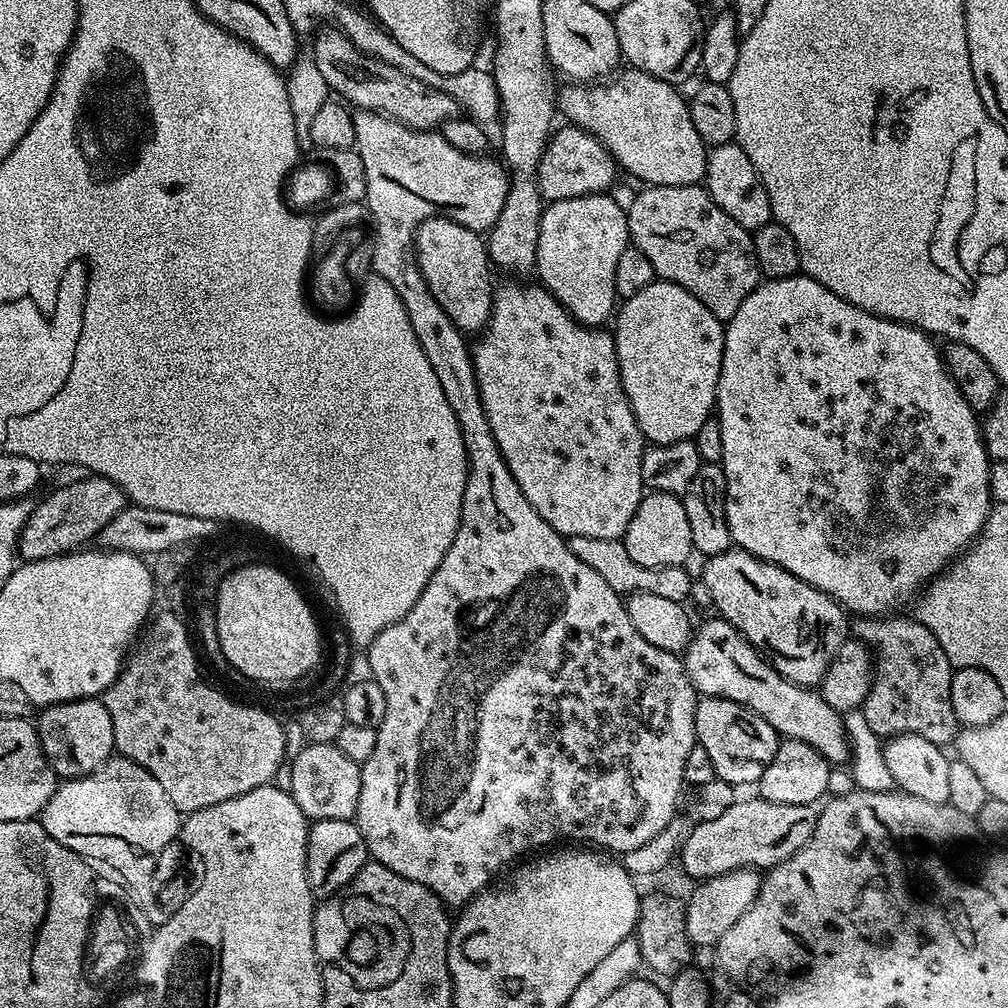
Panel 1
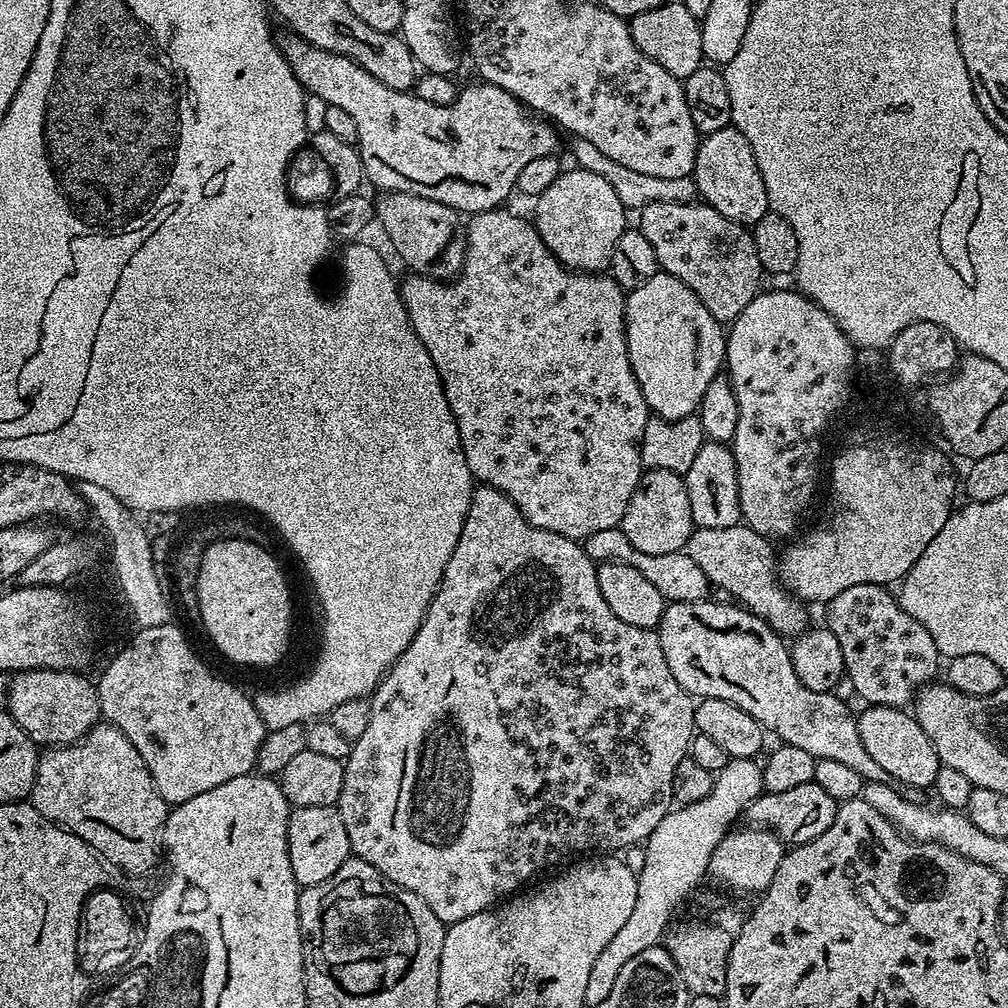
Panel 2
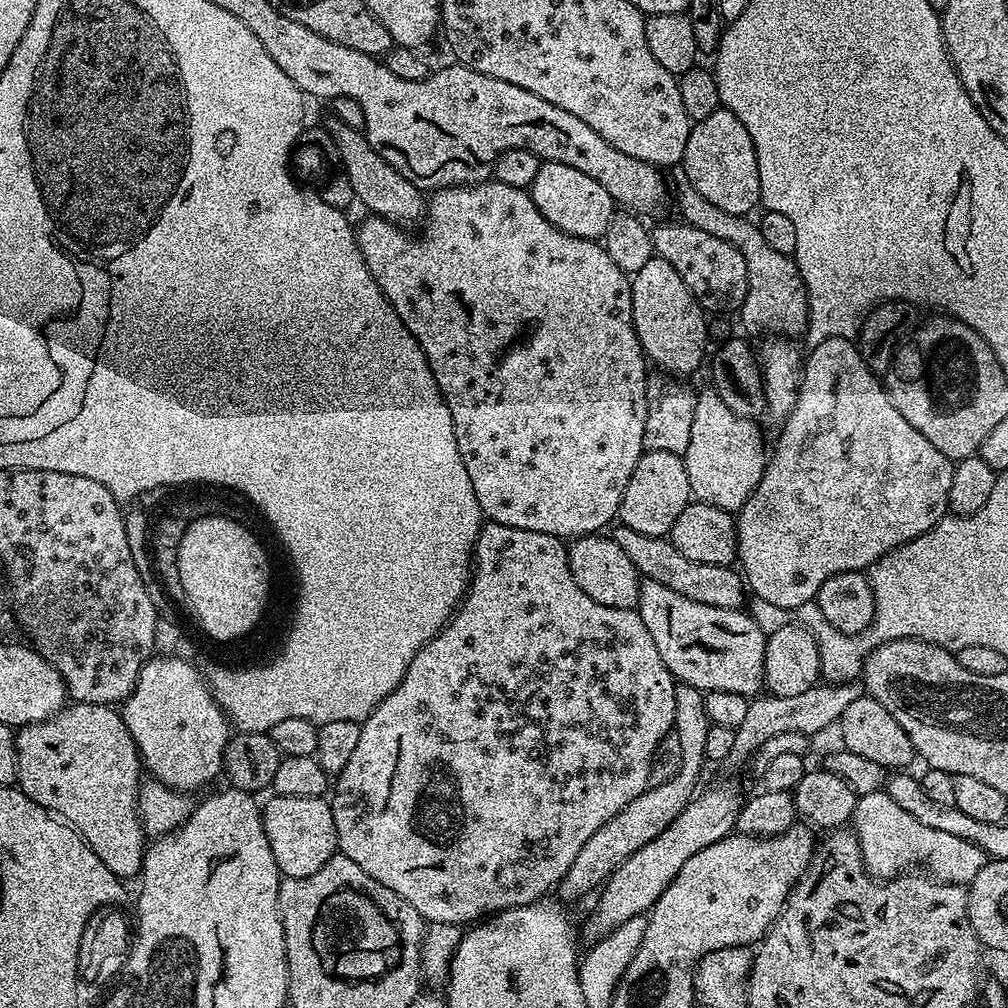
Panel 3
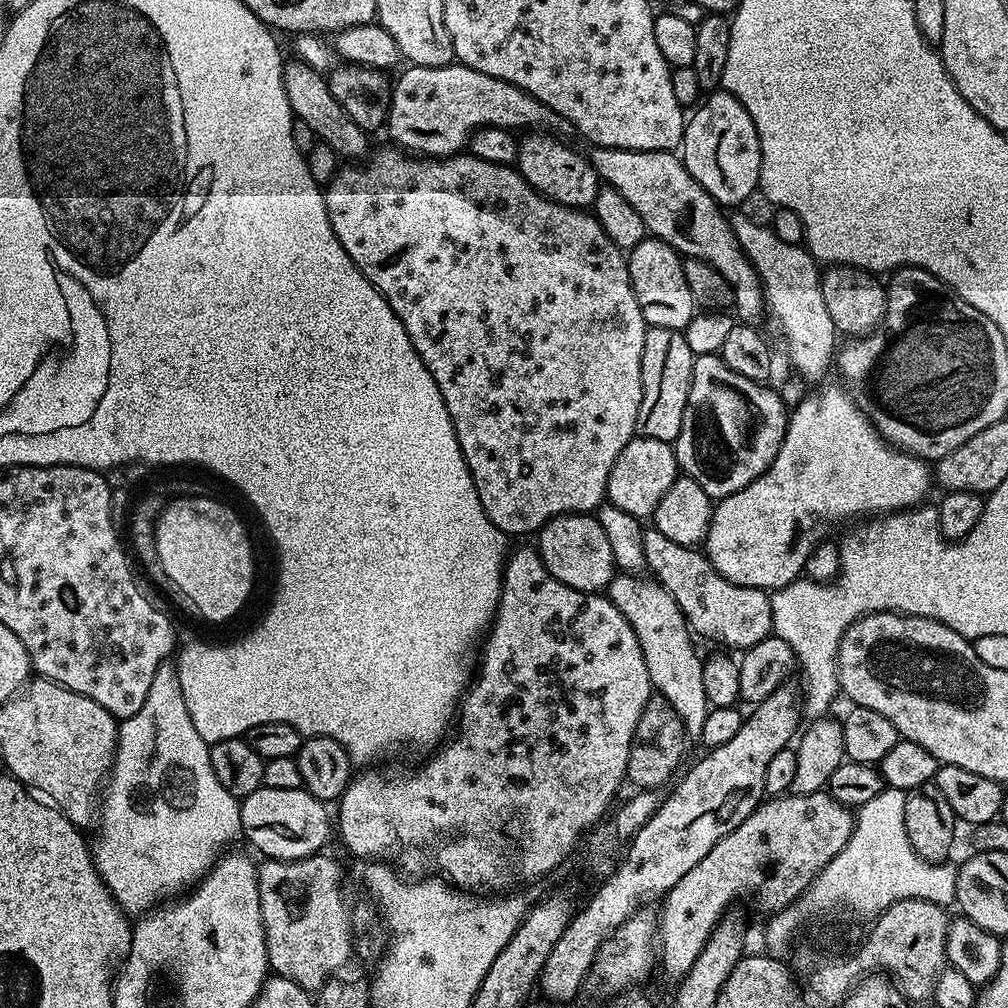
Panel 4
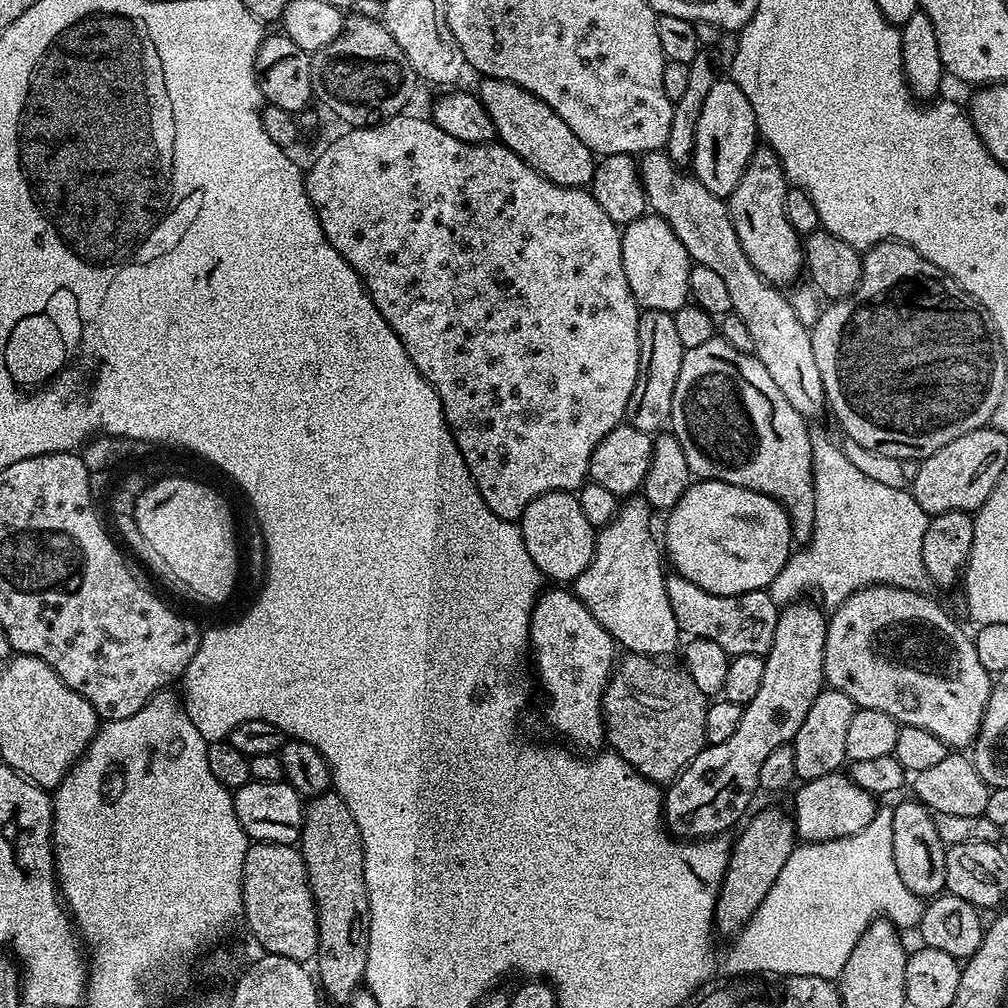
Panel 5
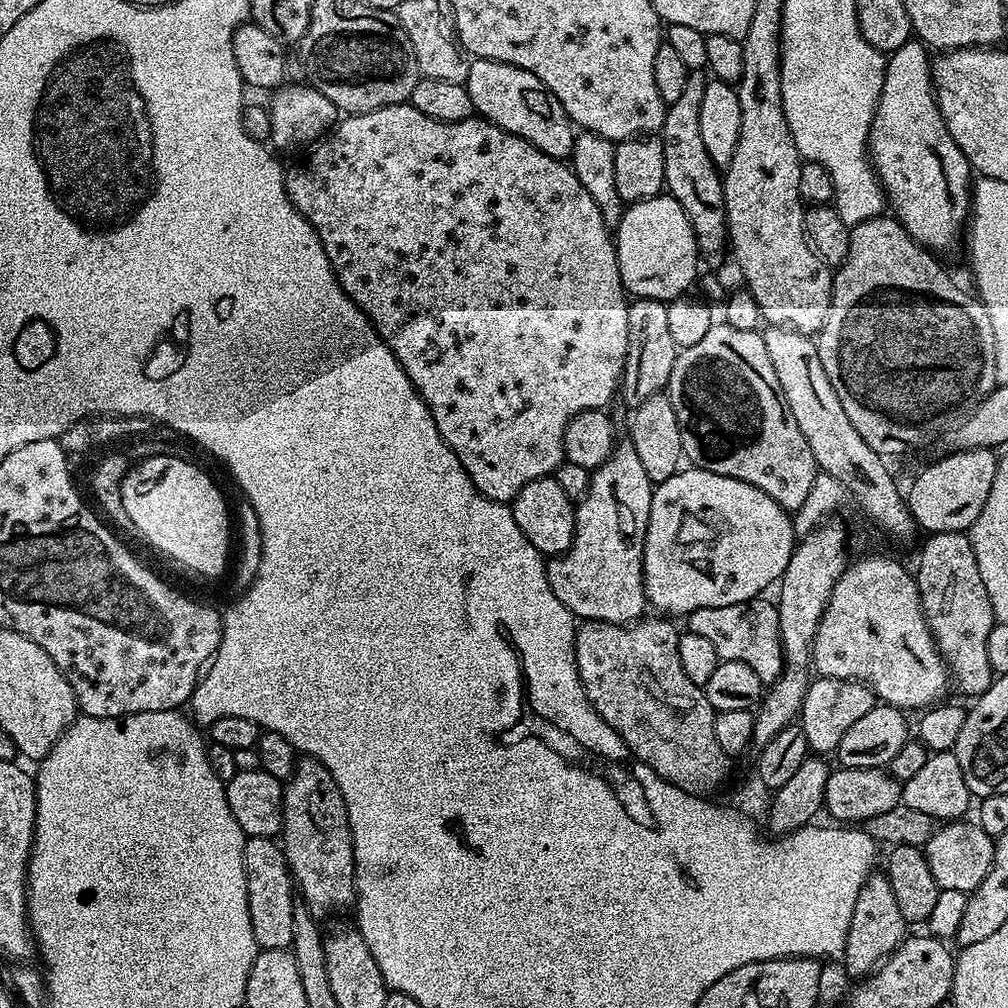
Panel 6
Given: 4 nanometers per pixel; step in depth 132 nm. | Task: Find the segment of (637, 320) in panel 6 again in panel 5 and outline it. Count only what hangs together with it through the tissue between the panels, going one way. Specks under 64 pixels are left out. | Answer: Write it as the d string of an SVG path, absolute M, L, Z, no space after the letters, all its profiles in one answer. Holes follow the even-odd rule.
M662 310L641 311L638 322L638 382L634 382L634 394L630 394L626 423L634 430L656 434L672 419L674 386L678 382L678 370L682 370L682 358L686 349L678 339L678 329L674 327L674 315Z

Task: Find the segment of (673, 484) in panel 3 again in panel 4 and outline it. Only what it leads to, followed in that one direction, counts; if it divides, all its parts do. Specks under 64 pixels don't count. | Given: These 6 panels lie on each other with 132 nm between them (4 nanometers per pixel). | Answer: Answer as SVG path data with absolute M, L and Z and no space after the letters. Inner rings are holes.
M637 434L630 442L626 442L626 446L622 446L622 454L614 458L608 479L607 503L618 506L618 510L626 510L626 514L631 516L651 517L658 502L662 502L662 494L670 490L677 475L675 447L666 442L658 442L658 438L646 438Z

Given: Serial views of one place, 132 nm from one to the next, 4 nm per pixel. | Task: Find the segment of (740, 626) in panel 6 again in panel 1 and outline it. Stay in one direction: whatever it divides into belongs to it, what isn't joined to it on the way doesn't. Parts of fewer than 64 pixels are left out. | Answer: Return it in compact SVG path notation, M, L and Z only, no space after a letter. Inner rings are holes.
M585 536L567 537L570 550L586 566L598 570L602 574L610 590L621 594L633 592L645 592L646 594L659 594L662 598L670 598L670 602L684 604L687 596L692 592L692 576L684 566L670 566L669 568L651 568L650 566L638 566L630 554L626 554L626 546L623 539L611 540L610 538L586 538Z

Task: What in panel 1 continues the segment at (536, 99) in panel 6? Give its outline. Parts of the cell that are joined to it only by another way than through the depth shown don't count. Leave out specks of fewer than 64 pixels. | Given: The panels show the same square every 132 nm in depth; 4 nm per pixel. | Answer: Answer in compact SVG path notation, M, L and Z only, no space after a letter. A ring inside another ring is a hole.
M595 192L578 198L562 198L551 201L540 213L538 230L538 250L536 251L535 275L540 275L539 283L560 301L565 310L579 324L604 326L613 319L614 309L618 304L614 274L622 250L630 246L628 239L628 214L625 205L619 204L612 194Z

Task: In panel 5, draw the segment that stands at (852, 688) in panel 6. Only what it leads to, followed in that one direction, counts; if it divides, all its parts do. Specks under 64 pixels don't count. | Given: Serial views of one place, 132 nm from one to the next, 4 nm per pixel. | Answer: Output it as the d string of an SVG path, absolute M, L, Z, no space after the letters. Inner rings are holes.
M825 687L824 691L818 694L818 698L814 698L814 706L810 706L810 711L806 713L802 726L798 726L798 734L791 743L796 774L801 781L822 778L845 767L846 733L850 727L850 718L854 718L856 709L853 700L833 688Z

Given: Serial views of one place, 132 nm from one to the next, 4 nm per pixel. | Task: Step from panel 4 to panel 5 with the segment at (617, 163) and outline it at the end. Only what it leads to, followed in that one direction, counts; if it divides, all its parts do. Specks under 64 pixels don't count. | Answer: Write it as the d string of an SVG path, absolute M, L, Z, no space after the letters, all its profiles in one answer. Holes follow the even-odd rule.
M667 151L646 152L639 157L640 181L644 187L644 193L648 199L648 207L655 215L662 217L678 234L678 242L686 246L688 257L693 264L710 266L710 270L715 270L719 274L725 286L730 293L730 302L732 303L732 312L747 326L750 339L754 342L754 354L766 366L770 373L770 378L774 378L774 383L782 394L786 394L786 402L794 406L800 415L805 418L816 416L820 411L825 411L826 401L824 399L824 387L822 386L822 374L818 374L818 362L814 362L814 346L812 345L812 333L809 325L803 324L794 314L794 306L787 295L784 296L777 285L770 283L746 258L746 250L742 250L742 242L738 242L738 234L734 234L732 220L728 217L727 203L721 197L710 194L706 186L696 179L695 175L689 174L683 167L677 166Z

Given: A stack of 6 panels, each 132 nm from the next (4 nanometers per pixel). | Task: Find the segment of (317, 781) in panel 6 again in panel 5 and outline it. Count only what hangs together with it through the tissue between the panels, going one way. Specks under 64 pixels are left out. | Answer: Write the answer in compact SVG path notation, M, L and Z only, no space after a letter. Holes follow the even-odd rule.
M335 791L311 797L304 804L304 825L298 847L316 903L318 946L314 957L314 976L323 995L344 1006L361 987L364 978L368 961L370 902L366 894L364 851L358 822L354 822L354 814L346 810L346 802L342 802Z

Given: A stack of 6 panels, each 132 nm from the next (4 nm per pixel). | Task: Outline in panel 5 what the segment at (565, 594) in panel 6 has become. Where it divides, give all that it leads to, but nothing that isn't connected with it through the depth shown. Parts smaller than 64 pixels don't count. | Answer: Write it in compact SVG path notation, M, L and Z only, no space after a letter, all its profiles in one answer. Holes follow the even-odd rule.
M636 494L625 499L617 507L616 517L605 528L596 533L596 553L592 556L590 566L578 574L574 582L576 597L602 622L602 626L612 635L621 649L632 654L643 654L653 658L668 658L672 651L682 644L682 633L674 618L674 610L670 610L670 598L666 594L666 560L662 555L662 544L652 533L653 509L648 507L643 495Z

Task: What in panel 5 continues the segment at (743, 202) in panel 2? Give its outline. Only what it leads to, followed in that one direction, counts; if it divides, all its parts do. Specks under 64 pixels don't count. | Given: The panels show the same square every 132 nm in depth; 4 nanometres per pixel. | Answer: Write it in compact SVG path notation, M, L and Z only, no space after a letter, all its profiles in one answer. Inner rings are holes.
M718 78L714 82L710 94L706 94L706 103L702 105L702 114L698 114L698 130L694 138L694 150L690 157L691 171L696 179L702 182L702 186L706 186L706 190L710 190L710 194L726 198L734 190L734 186L738 186L738 182L757 147L756 119L746 94L742 94L742 90L730 78Z

